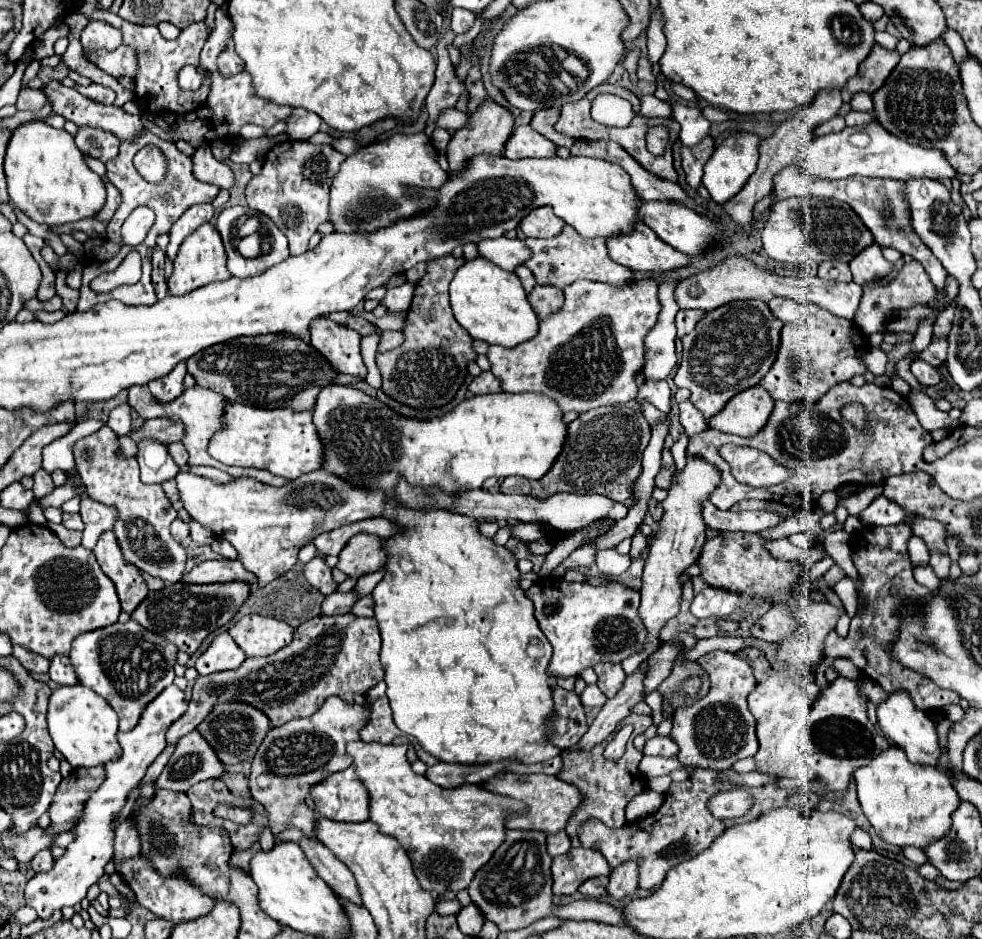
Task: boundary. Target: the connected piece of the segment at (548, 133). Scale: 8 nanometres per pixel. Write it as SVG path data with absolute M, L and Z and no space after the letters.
M543 109L543 111L537 111L535 117L533 117L533 121L531 121L531 127L537 129L539 133L557 146L571 148L576 139L561 135L554 129L559 113L561 113L559 109Z

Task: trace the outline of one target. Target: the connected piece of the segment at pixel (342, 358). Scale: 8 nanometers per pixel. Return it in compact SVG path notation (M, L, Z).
M315 317L309 325L311 345L337 369L347 375L367 375L361 359L361 335L329 317Z

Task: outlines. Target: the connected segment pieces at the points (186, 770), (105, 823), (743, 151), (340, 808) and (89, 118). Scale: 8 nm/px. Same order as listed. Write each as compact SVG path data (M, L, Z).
M193 731L179 739L169 763L157 777L157 787L171 791L187 791L191 785L213 779L223 773L223 765L205 739Z
M169 685L149 705L145 705L145 709L141 713L141 721L137 723L137 729L133 729L129 733L121 733L121 731L117 733L117 739L121 745L121 757L117 761L111 761L105 765L107 779L87 799L85 811L75 825L75 835L77 835L75 841L65 849L65 855L55 861L51 871L33 875L25 887L25 901L29 907L33 907L37 911L39 919L49 919L57 909L75 907L85 897L87 889L99 881L107 861L113 859L113 837L115 835L113 835L111 821L125 805L127 793L141 781L147 767L165 749L165 731L175 719L179 719L185 713L185 709L187 709L187 703L185 703L183 691L175 685Z
M739 133L733 135L729 139L725 139L709 157L709 161L705 163L705 175L703 175L703 185L707 187L711 199L719 205L727 203L729 199L733 199L745 185L745 181L749 179L749 175L755 171L757 167L757 145L759 145L759 137L751 135L751 133Z
M353 767L331 773L325 781L313 785L311 797L321 817L347 823L361 823L369 819L367 791L357 781Z
M51 79L47 85L43 85L43 91L45 95L49 97L51 105L53 105L53 113L57 115L63 115L65 119L73 121L75 125L89 125L89 127L99 127L99 129L105 129L105 131L111 131L115 133L119 139L133 139L137 137L137 133L143 129L143 123L139 119L139 115L129 115L125 113L121 107L115 107L115 105L101 105L101 103L95 103L95 101L89 101L87 97L83 97L77 89L71 89L71 87L65 87L61 81L57 79Z

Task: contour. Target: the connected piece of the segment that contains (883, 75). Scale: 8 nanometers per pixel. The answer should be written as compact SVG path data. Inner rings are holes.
M875 43L869 57L861 63L859 73L845 83L845 87L841 91L843 101L849 103L849 99L859 91L875 93L885 83L885 79L889 77L889 73L895 69L897 63L899 63L899 51L897 49L889 51L889 49Z

